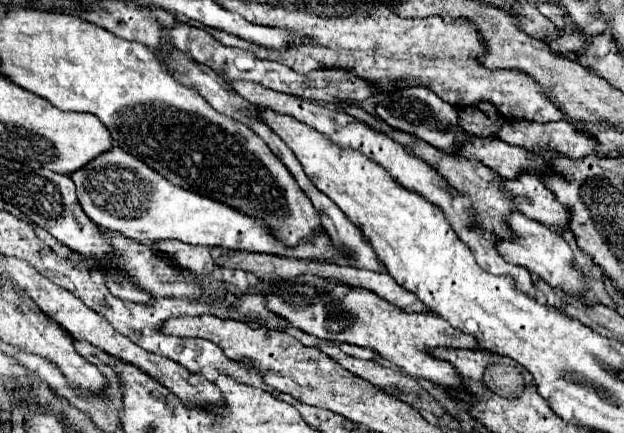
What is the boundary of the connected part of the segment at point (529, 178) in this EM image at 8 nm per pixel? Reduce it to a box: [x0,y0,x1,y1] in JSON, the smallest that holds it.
[500,173,568,231]

